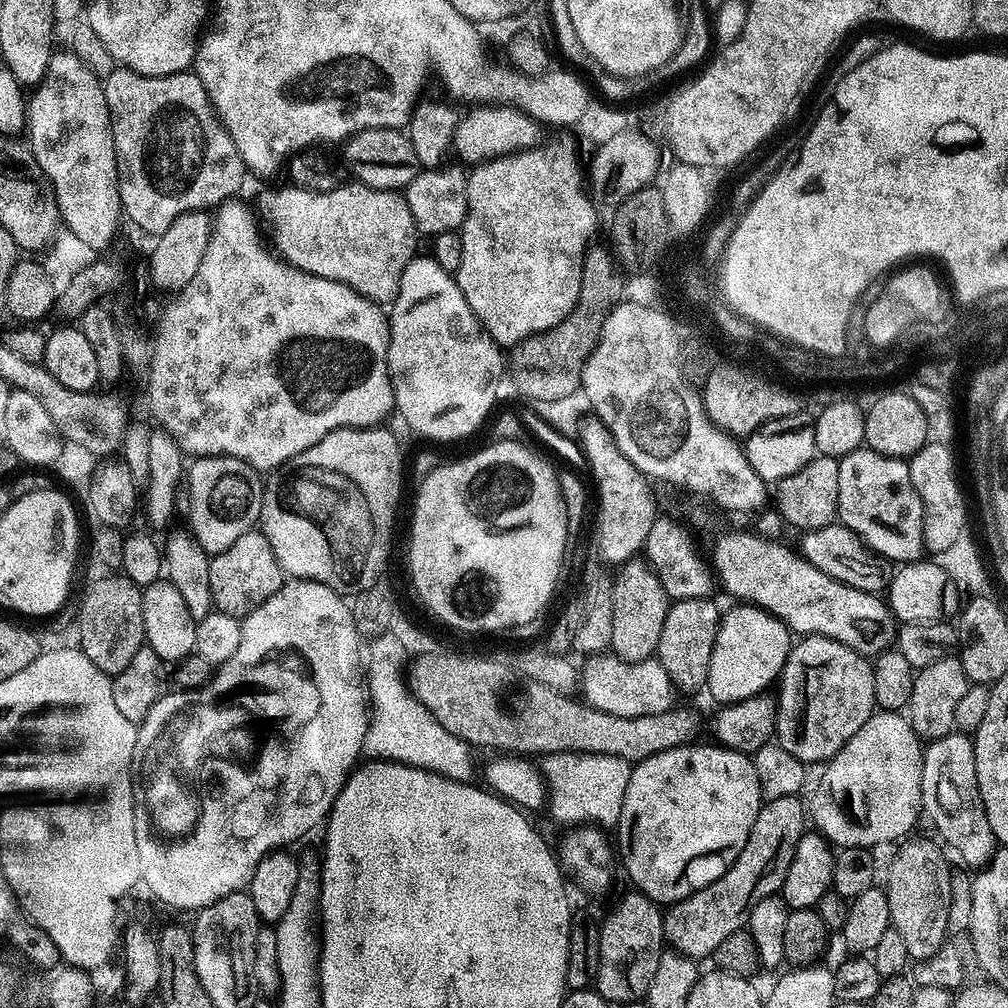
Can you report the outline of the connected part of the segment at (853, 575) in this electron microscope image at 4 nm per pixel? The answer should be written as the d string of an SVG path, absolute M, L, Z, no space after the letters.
M833 522L813 532L804 532L802 538L804 541L798 545L799 551L805 560L822 570L822 574L854 590L880 594L887 589L894 571L893 565L885 556L879 556L874 549L869 548L863 538L854 534L854 530L850 530L845 524Z

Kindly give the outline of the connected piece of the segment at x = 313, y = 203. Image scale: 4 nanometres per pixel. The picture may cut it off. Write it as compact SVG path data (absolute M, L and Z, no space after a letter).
M359 182L341 183L339 188L330 190L329 192L313 192L310 188L298 188L295 186L287 186L288 188L276 188L273 192L264 192L260 196L260 208L258 212L261 217L272 227L272 240L275 251L279 253L283 259L289 264L293 264L298 270L309 272L315 276L322 278L330 278L334 282L342 282L346 286L350 286L350 290L354 290L358 294L362 294L367 300L373 300L375 304L381 306L390 306L396 301L398 294L398 286L402 282L402 270L406 270L406 266L417 255L416 240L418 241L418 233L414 226L414 218L410 214L410 206L406 202L406 198L399 191L391 188L371 188Z

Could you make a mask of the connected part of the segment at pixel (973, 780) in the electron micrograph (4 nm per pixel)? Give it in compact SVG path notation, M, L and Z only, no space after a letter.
M957 732L931 741L921 757L920 796L921 809L942 836L941 841L958 854L967 869L979 870L992 860L998 845L978 790L973 746L969 735Z

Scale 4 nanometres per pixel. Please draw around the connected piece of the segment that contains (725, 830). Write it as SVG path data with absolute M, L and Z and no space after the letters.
M704 743L683 744L680 748L662 750L650 758L639 761L630 774L630 786L626 786L626 798L622 800L620 820L614 825L617 840L615 843L618 845L619 855L620 852L624 855L624 868L628 871L629 878L632 879L631 887L635 891L641 892L643 896L655 900L661 906L677 904L679 900L684 900L690 894L710 886L710 882L714 882L718 878L722 878L722 874L726 874L726 870L732 865L734 858L738 858L738 854L742 854L742 846L746 846L746 838L750 838L750 826L754 826L754 818L758 818L758 810L762 803L758 770L754 766L752 756L723 746L711 748L710 745Z

